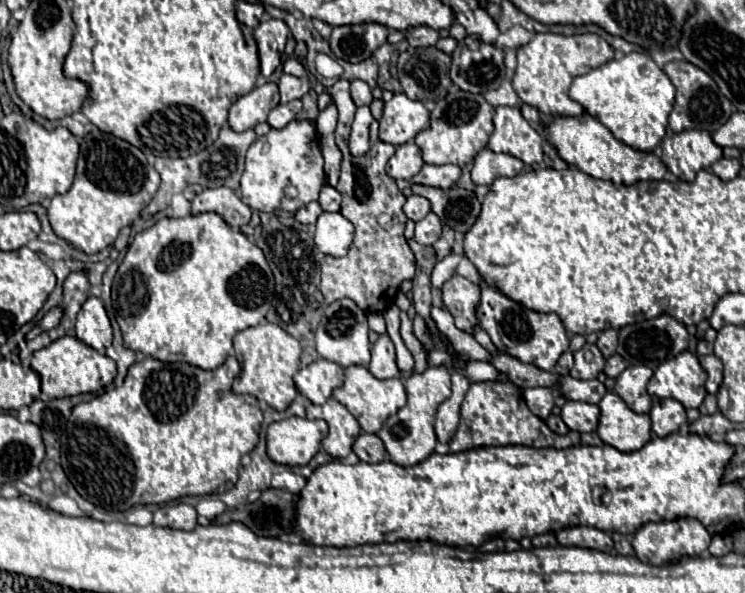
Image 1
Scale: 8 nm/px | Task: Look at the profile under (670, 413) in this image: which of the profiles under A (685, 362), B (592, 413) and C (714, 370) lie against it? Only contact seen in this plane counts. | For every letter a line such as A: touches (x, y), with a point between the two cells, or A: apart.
A: touches (673, 399)
B: apart
C: apart

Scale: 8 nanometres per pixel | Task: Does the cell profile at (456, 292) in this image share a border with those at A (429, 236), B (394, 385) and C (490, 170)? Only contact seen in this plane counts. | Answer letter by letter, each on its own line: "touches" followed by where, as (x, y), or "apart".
A: apart
B: apart
C: apart

